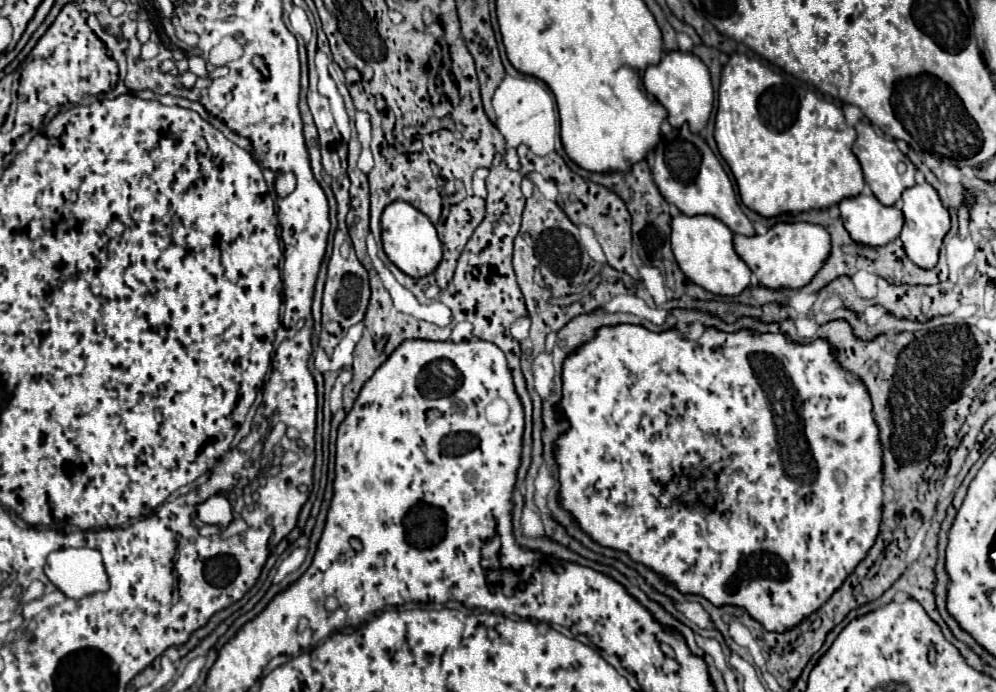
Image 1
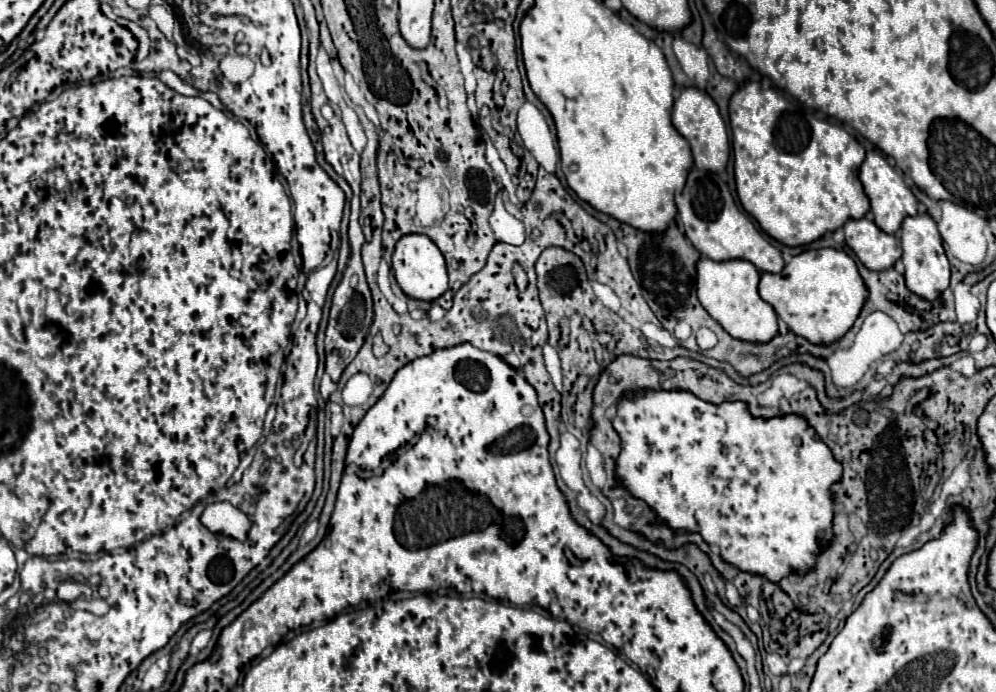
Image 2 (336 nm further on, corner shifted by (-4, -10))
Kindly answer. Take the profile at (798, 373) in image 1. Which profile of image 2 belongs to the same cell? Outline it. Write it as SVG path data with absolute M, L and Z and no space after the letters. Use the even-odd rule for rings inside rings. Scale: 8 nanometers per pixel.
M647 390L635 400L623 398L617 404L613 426L623 446L617 458L617 476L629 492L645 500L657 512L659 522L691 532L697 526L709 544L719 544L723 560L739 566L739 570L763 574L771 582L779 582L791 572L805 574L815 564L815 554L831 540L835 504L831 502L829 486L841 478L841 464L807 430L803 418L795 418L795 414L771 420L751 418L743 402L715 406L687 392Z

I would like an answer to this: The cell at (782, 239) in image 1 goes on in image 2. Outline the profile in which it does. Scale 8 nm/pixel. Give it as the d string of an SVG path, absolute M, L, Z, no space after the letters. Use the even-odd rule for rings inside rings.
M821 248L795 256L789 262L789 276L763 272L759 294L775 308L793 334L803 336L811 344L829 346L851 330L869 296L869 290L851 256L835 248Z

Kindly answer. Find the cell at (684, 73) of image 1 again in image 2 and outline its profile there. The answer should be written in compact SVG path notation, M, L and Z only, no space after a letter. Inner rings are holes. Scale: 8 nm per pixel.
M683 88L673 106L673 126L689 142L695 166L707 172L723 172L729 160L729 136L717 104L699 88Z

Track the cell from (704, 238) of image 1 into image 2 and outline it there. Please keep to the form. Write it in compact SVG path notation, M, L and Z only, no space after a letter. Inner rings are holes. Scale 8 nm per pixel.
M701 258L697 262L697 296L703 308L721 324L721 328L737 338L747 342L769 342L779 334L777 314L771 304L761 300L757 292L757 284L761 280L761 272L747 260L725 260L715 262L709 258Z

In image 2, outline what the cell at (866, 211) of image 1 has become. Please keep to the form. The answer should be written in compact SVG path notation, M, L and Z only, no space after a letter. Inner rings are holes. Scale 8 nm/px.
M849 220L845 226L845 242L869 270L887 270L901 258L901 242L875 226L873 220Z

